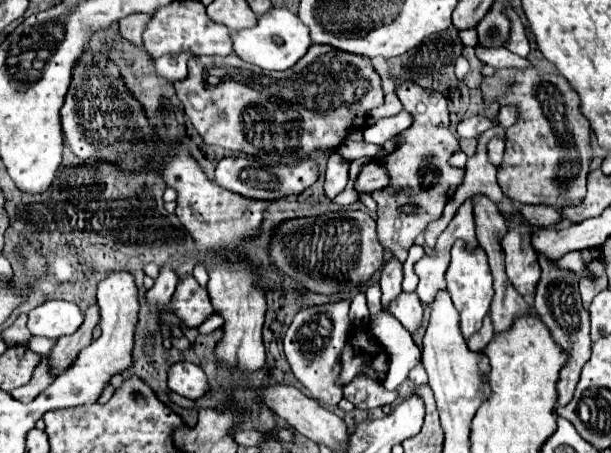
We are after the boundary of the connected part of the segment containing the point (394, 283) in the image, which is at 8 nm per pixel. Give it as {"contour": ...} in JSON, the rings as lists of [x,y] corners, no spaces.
{"contour":[[[390,259],[390,261],[384,265],[382,277],[380,277],[382,307],[384,307],[384,311],[388,311],[386,305],[390,305],[390,301],[392,301],[394,297],[398,297],[398,293],[402,293],[400,283],[402,283],[402,263],[398,265],[398,261]]]}

